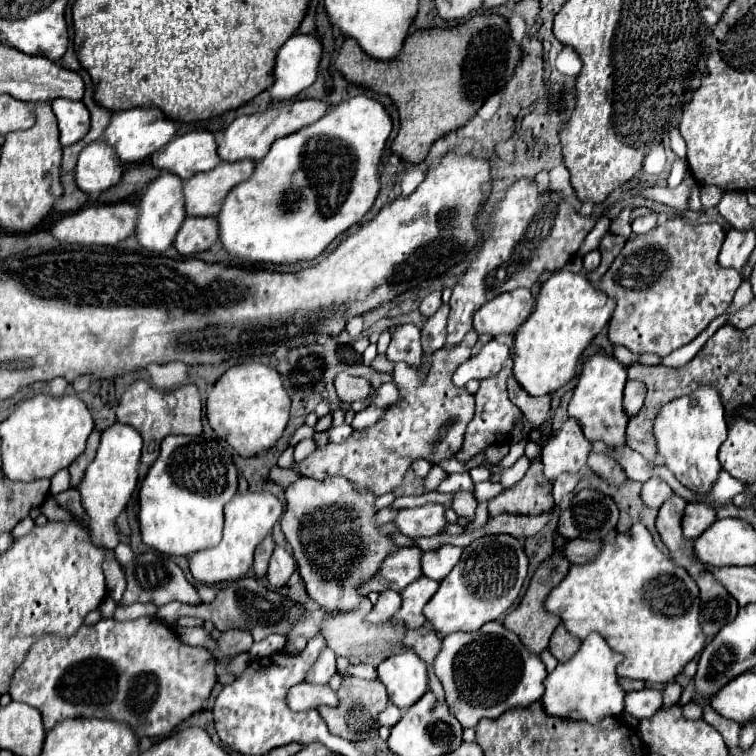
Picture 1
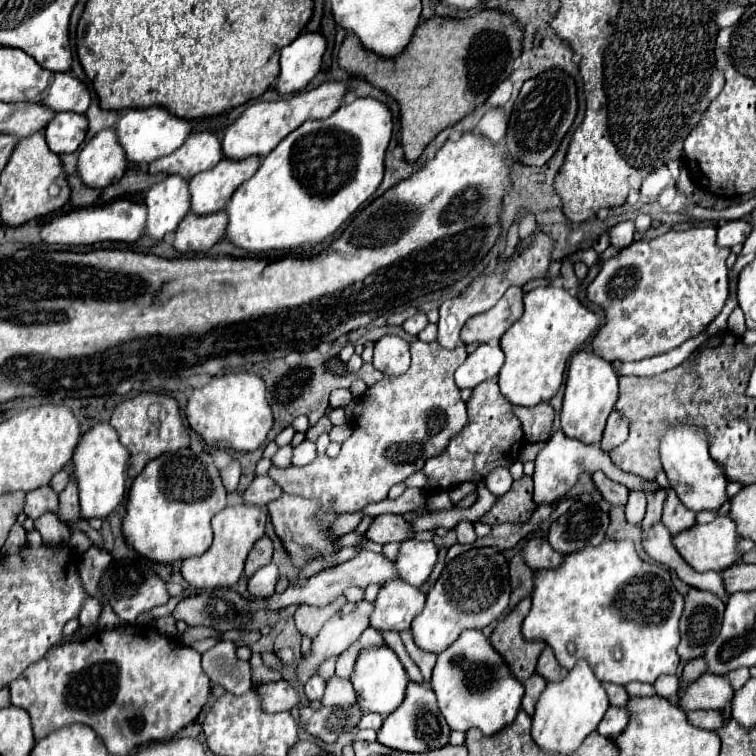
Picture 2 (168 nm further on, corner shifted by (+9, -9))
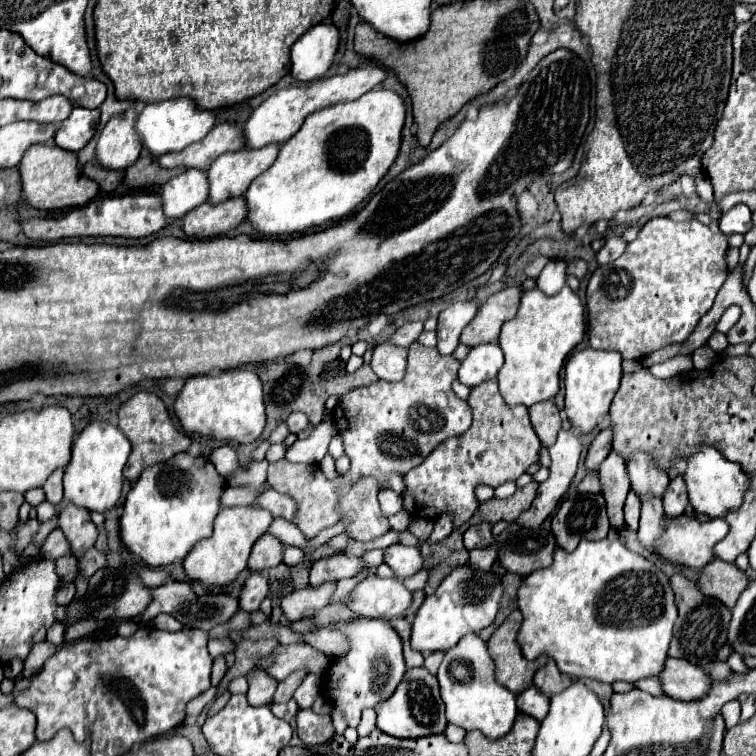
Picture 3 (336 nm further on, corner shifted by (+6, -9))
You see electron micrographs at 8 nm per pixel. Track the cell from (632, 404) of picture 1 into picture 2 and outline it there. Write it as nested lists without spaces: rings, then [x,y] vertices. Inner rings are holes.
[[[613,410],[609,414],[609,418],[607,418],[607,426],[605,426],[605,434],[603,434],[603,440],[601,440],[601,448],[603,450],[613,450],[621,442],[625,442],[627,434],[629,434],[627,418],[621,416],[621,412]]]

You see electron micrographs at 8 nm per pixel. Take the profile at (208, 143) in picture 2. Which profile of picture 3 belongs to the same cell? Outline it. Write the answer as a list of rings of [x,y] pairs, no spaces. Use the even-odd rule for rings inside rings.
[[[224,122],[216,124],[200,142],[190,144],[182,152],[168,152],[158,158],[164,168],[200,168],[208,170],[208,166],[224,152],[234,152],[244,148],[244,138],[240,138],[240,126]]]

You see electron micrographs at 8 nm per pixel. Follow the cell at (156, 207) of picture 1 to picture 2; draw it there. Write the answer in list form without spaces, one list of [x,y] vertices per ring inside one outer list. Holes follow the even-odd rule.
[[[167,176],[151,186],[145,196],[147,224],[145,234],[159,244],[167,232],[175,232],[177,224],[189,212],[189,188],[181,176]]]

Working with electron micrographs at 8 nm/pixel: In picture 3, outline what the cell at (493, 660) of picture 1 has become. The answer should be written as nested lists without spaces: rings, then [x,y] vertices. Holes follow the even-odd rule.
[[[466,634],[460,638],[460,642],[446,652],[436,676],[440,680],[440,692],[450,724],[464,730],[480,730],[486,738],[492,740],[510,732],[518,714],[516,696],[496,682],[494,662],[488,654],[486,642],[478,638],[478,634]]]

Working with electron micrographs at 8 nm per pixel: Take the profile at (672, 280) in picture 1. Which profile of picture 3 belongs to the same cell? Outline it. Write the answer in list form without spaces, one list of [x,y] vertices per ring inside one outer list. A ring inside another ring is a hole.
[[[668,216],[650,218],[642,226],[638,238],[626,246],[626,252],[616,262],[600,266],[588,282],[586,308],[590,346],[596,350],[616,350],[622,358],[642,360],[668,344],[684,342],[698,326],[700,318],[712,308],[714,298],[728,276],[726,250],[726,236],[712,232],[698,220],[674,222]]]

